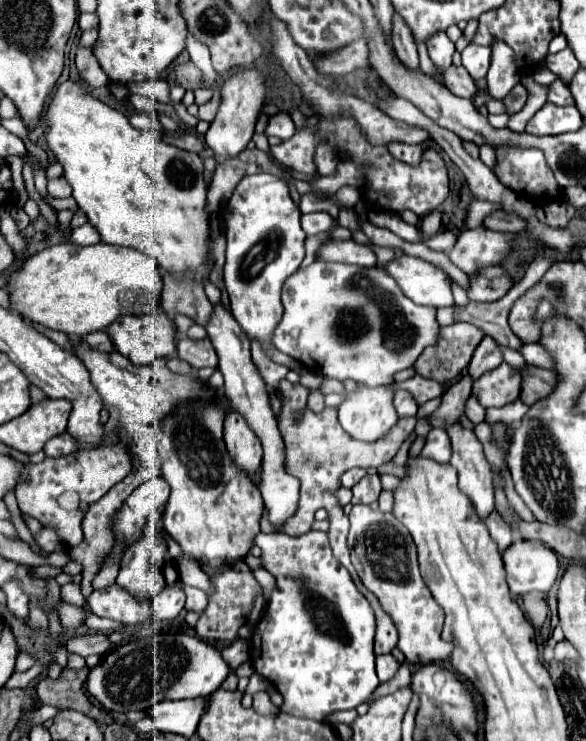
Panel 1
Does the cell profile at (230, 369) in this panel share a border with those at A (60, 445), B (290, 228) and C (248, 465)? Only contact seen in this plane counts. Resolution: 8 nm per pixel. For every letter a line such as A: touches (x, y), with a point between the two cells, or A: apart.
A: apart
B: touches (239, 326)
C: touches (253, 432)

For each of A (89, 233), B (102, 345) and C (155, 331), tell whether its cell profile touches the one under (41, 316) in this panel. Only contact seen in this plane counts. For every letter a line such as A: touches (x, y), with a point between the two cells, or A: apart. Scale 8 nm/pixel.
A: touches (83, 244)
B: touches (92, 331)
C: touches (125, 315)

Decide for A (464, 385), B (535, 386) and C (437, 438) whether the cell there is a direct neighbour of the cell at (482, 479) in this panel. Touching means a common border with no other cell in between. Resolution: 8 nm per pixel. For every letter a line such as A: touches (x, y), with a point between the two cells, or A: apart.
A: touches (451, 423)
B: apart
C: touches (449, 444)

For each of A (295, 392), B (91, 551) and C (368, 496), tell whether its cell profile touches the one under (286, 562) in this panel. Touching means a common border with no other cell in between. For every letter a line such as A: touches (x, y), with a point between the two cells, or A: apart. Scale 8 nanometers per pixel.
A: touches (293, 535)
B: apart
C: apart

